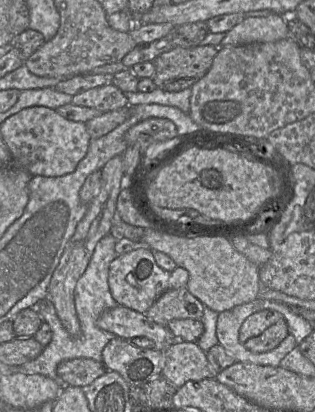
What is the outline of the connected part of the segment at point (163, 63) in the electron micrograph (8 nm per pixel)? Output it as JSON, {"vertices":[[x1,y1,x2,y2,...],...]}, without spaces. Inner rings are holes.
{"vertices":[[199,45,193,48,174,46,155,60,153,81,156,87,177,92,192,87,204,77,219,52,219,46]]}

